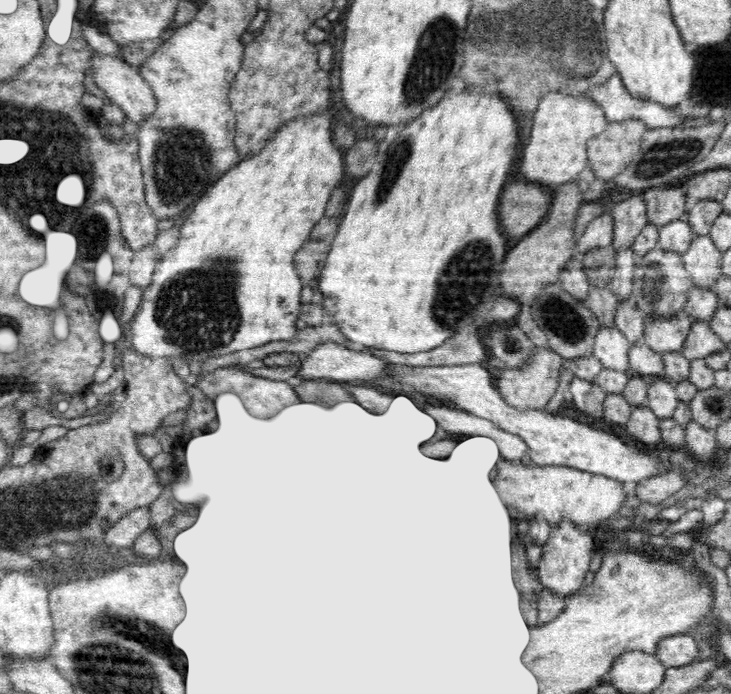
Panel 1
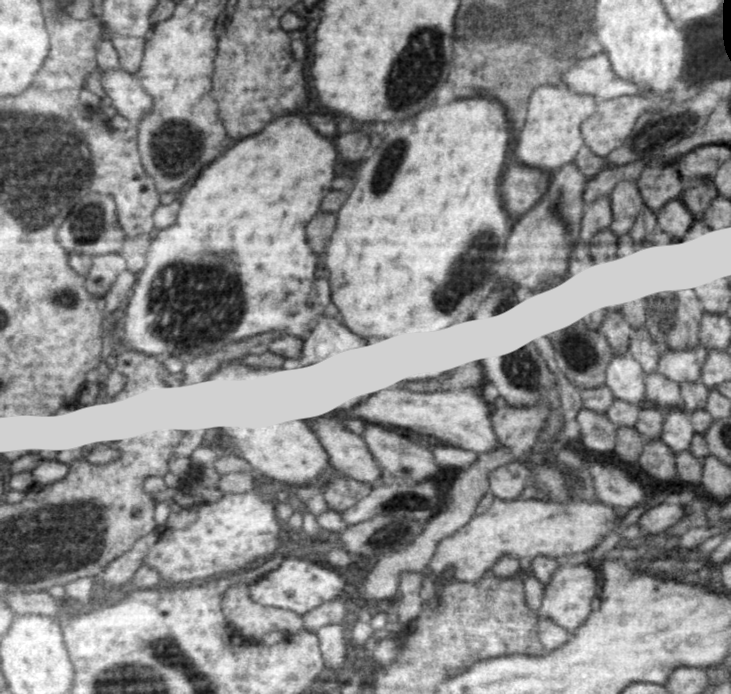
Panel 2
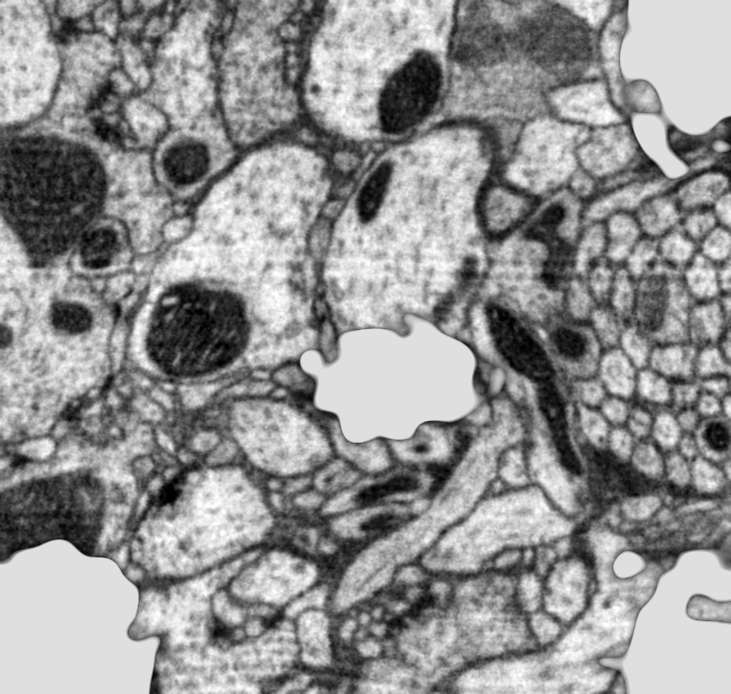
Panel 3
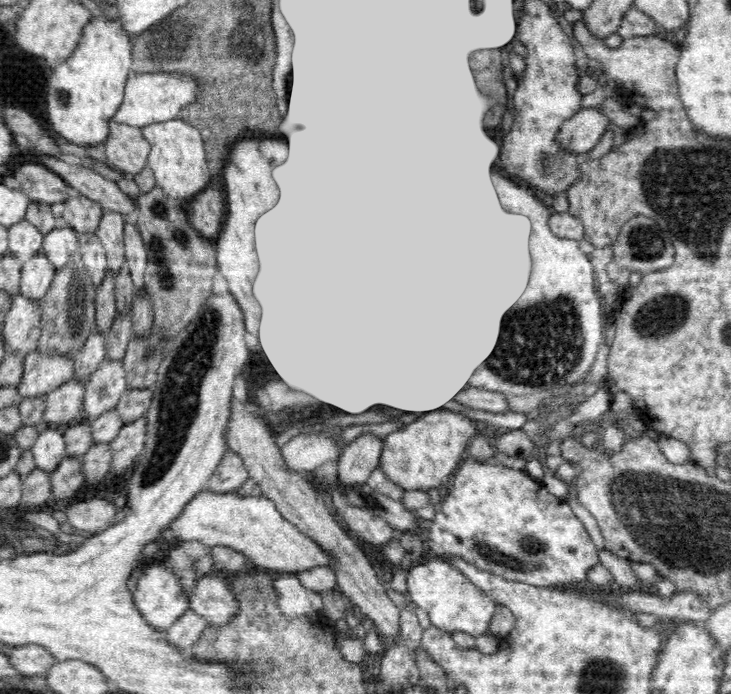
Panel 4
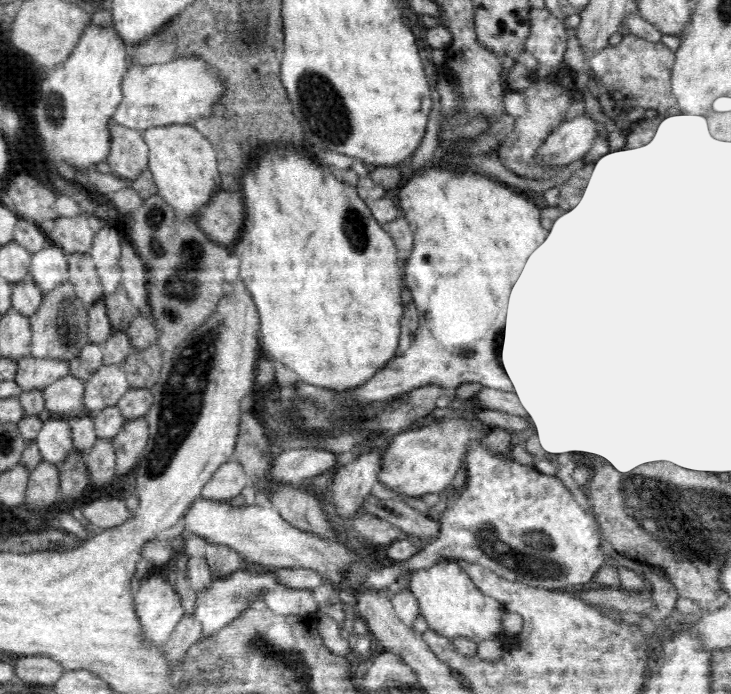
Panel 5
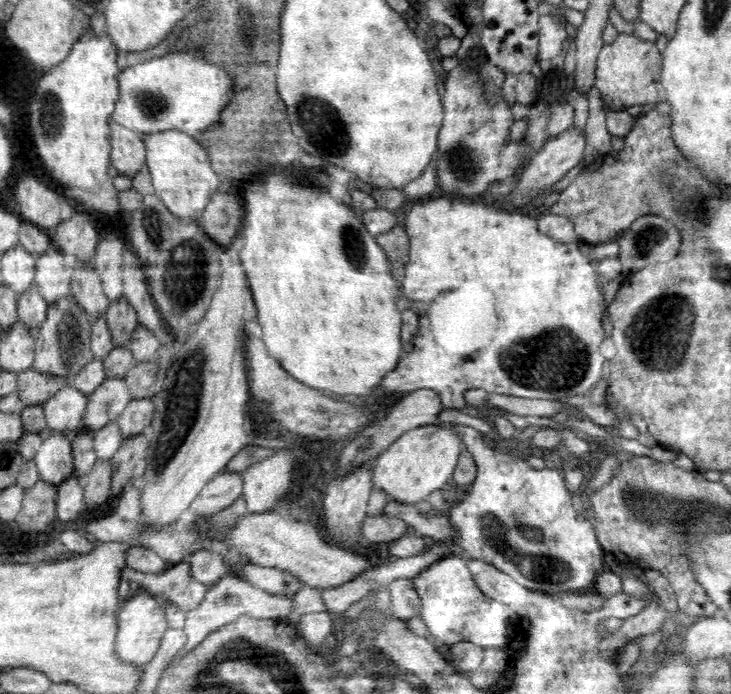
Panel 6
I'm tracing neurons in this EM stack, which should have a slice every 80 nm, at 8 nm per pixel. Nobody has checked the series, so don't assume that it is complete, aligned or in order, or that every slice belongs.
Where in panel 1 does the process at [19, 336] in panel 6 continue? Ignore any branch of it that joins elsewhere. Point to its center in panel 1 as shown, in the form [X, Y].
[700, 303]

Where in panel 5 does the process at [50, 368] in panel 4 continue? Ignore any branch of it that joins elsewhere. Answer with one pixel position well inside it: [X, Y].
[32, 373]

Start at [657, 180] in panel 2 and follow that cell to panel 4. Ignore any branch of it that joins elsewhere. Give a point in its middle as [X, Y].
[84, 215]

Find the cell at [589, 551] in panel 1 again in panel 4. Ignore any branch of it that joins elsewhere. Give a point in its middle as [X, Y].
[160, 600]

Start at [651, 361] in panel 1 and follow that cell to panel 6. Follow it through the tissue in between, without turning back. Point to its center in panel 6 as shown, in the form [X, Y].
[65, 411]

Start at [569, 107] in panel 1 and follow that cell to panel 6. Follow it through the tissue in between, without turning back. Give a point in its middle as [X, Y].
[183, 177]

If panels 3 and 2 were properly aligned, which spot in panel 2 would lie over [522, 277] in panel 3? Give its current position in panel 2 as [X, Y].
[533, 262]

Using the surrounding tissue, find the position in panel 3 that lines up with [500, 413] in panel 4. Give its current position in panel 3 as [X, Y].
[210, 408]

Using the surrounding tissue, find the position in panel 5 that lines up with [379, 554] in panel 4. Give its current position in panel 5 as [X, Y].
[378, 551]

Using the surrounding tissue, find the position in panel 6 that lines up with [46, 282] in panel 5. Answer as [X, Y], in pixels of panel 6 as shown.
[50, 281]

